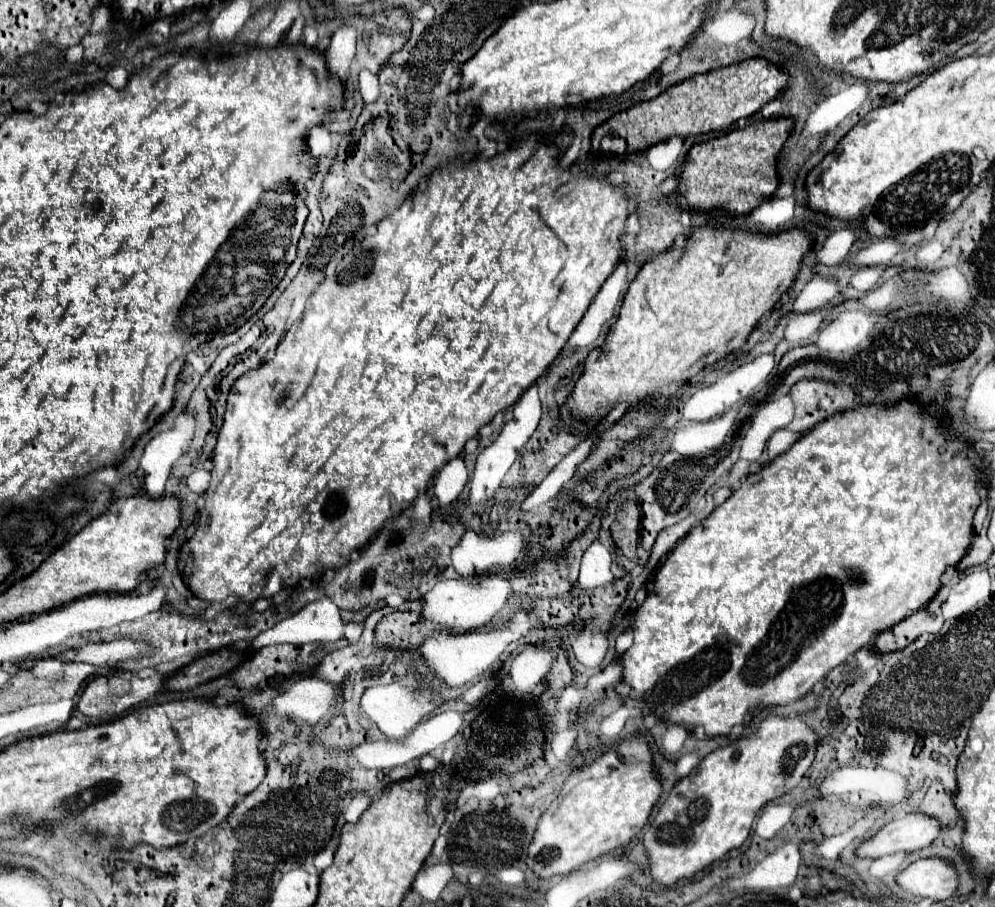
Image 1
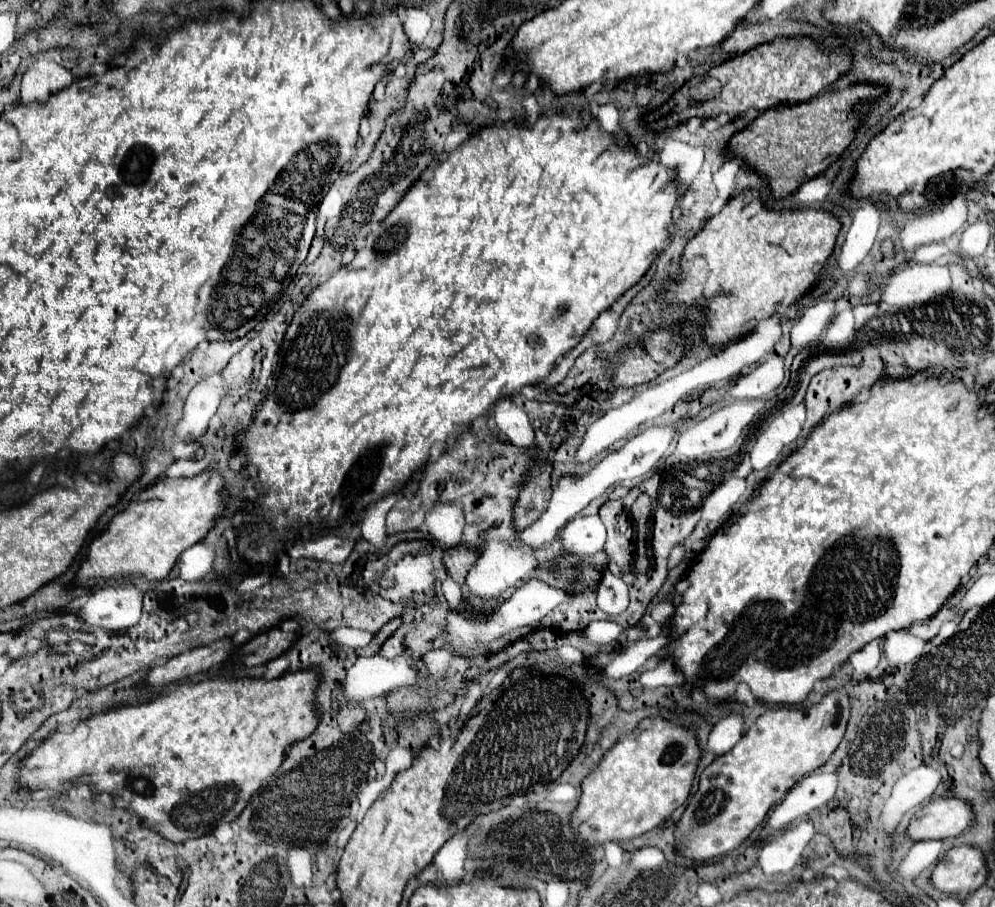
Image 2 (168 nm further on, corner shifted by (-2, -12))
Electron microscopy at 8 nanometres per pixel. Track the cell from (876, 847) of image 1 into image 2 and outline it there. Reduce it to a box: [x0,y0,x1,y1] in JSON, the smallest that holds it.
[909,797,975,841]

